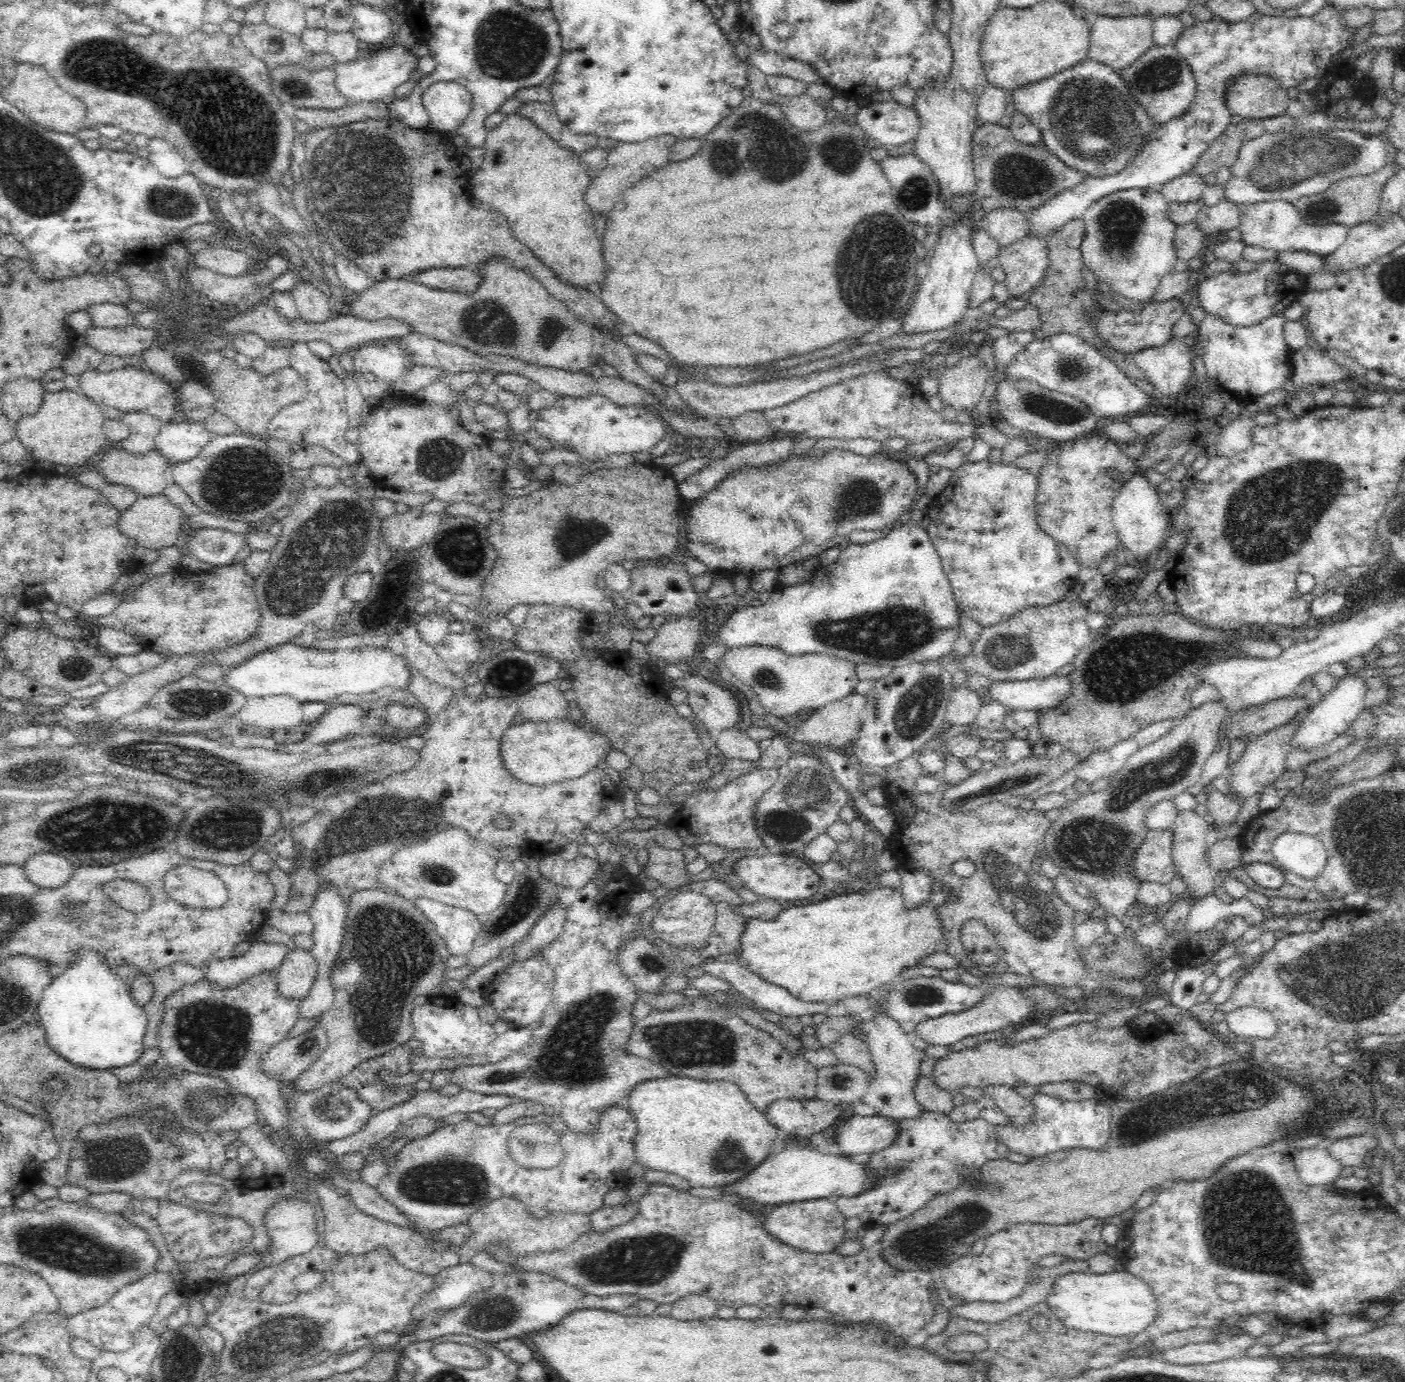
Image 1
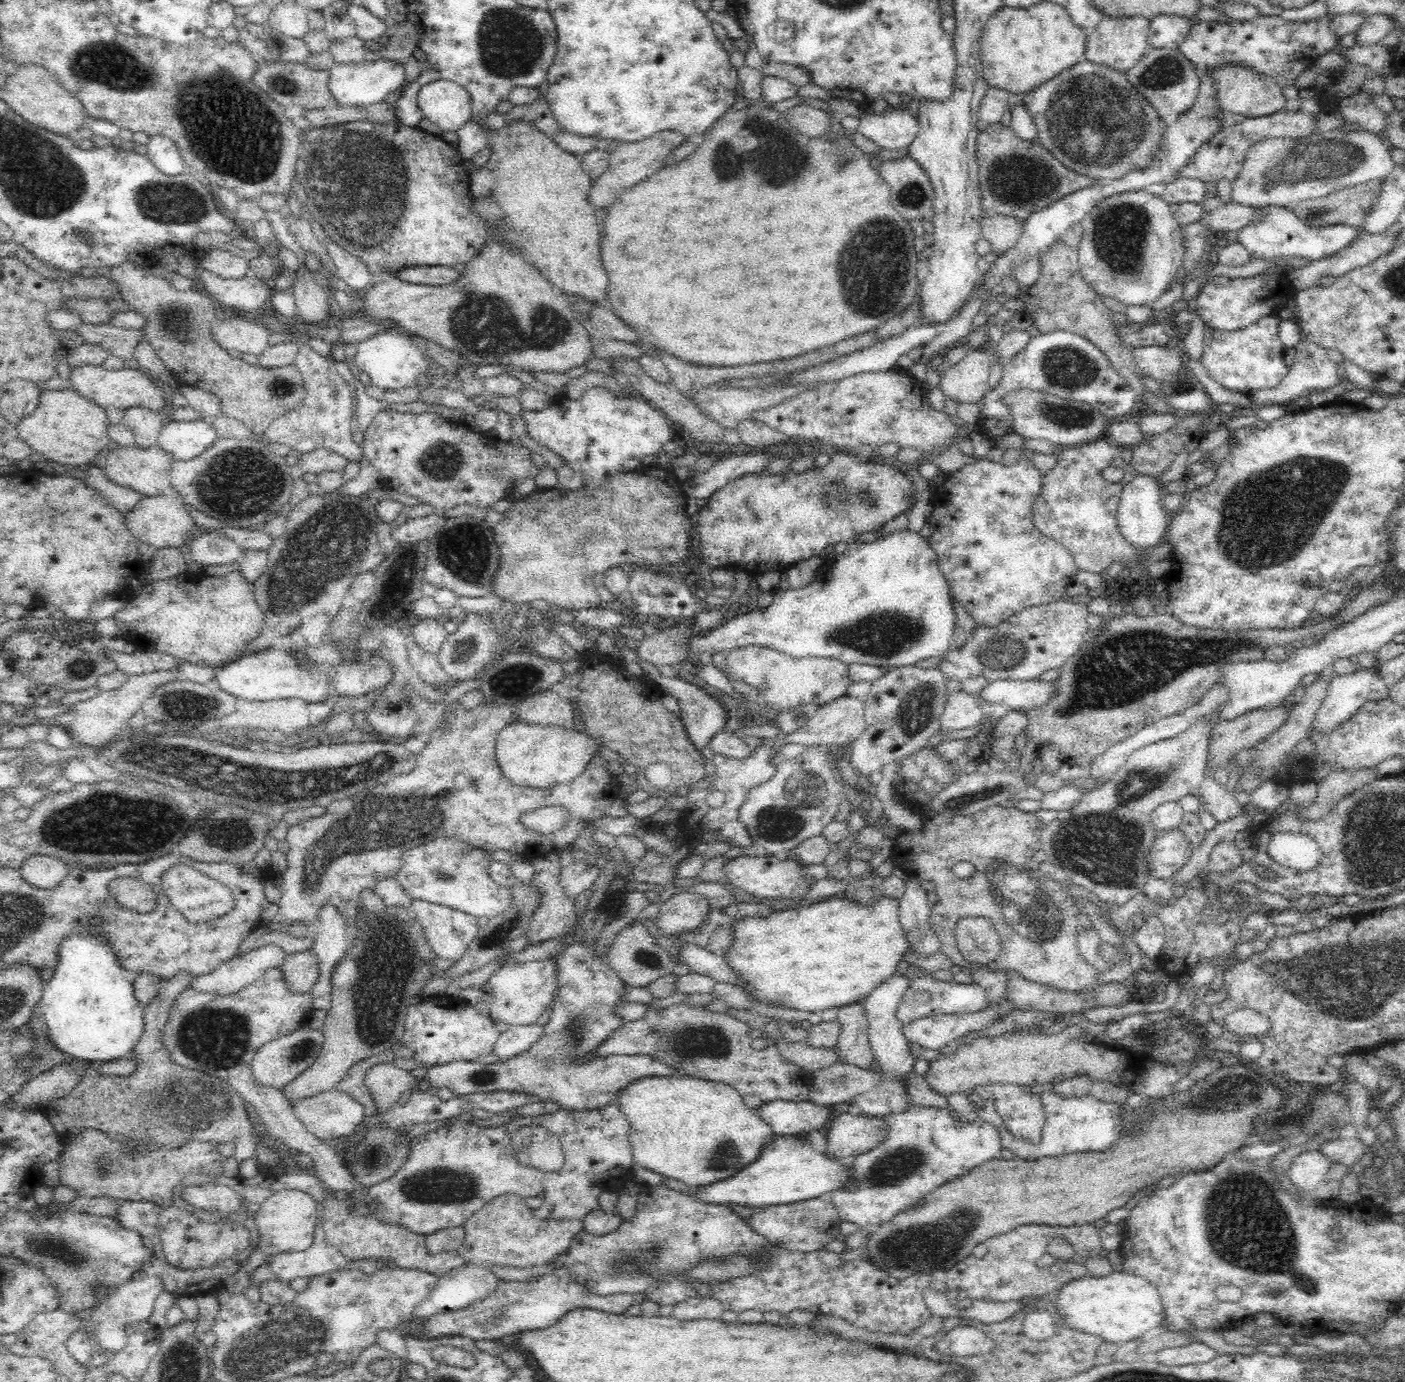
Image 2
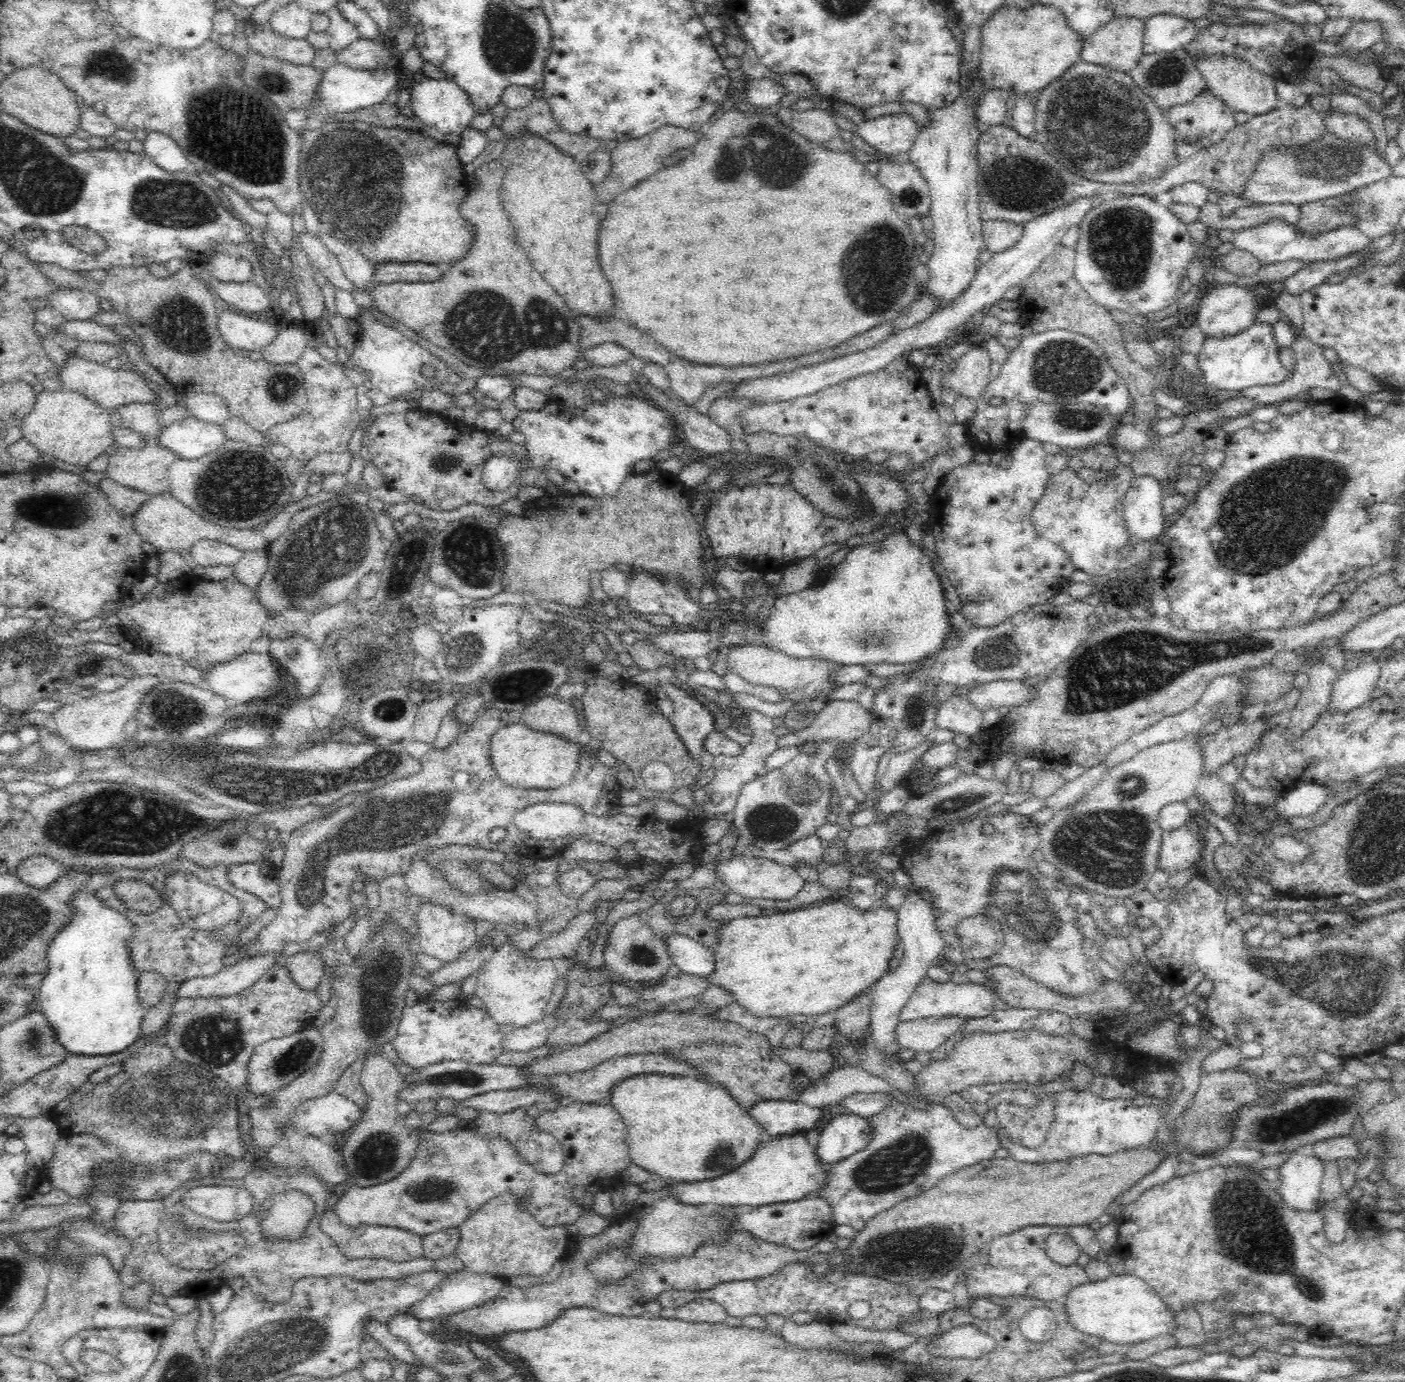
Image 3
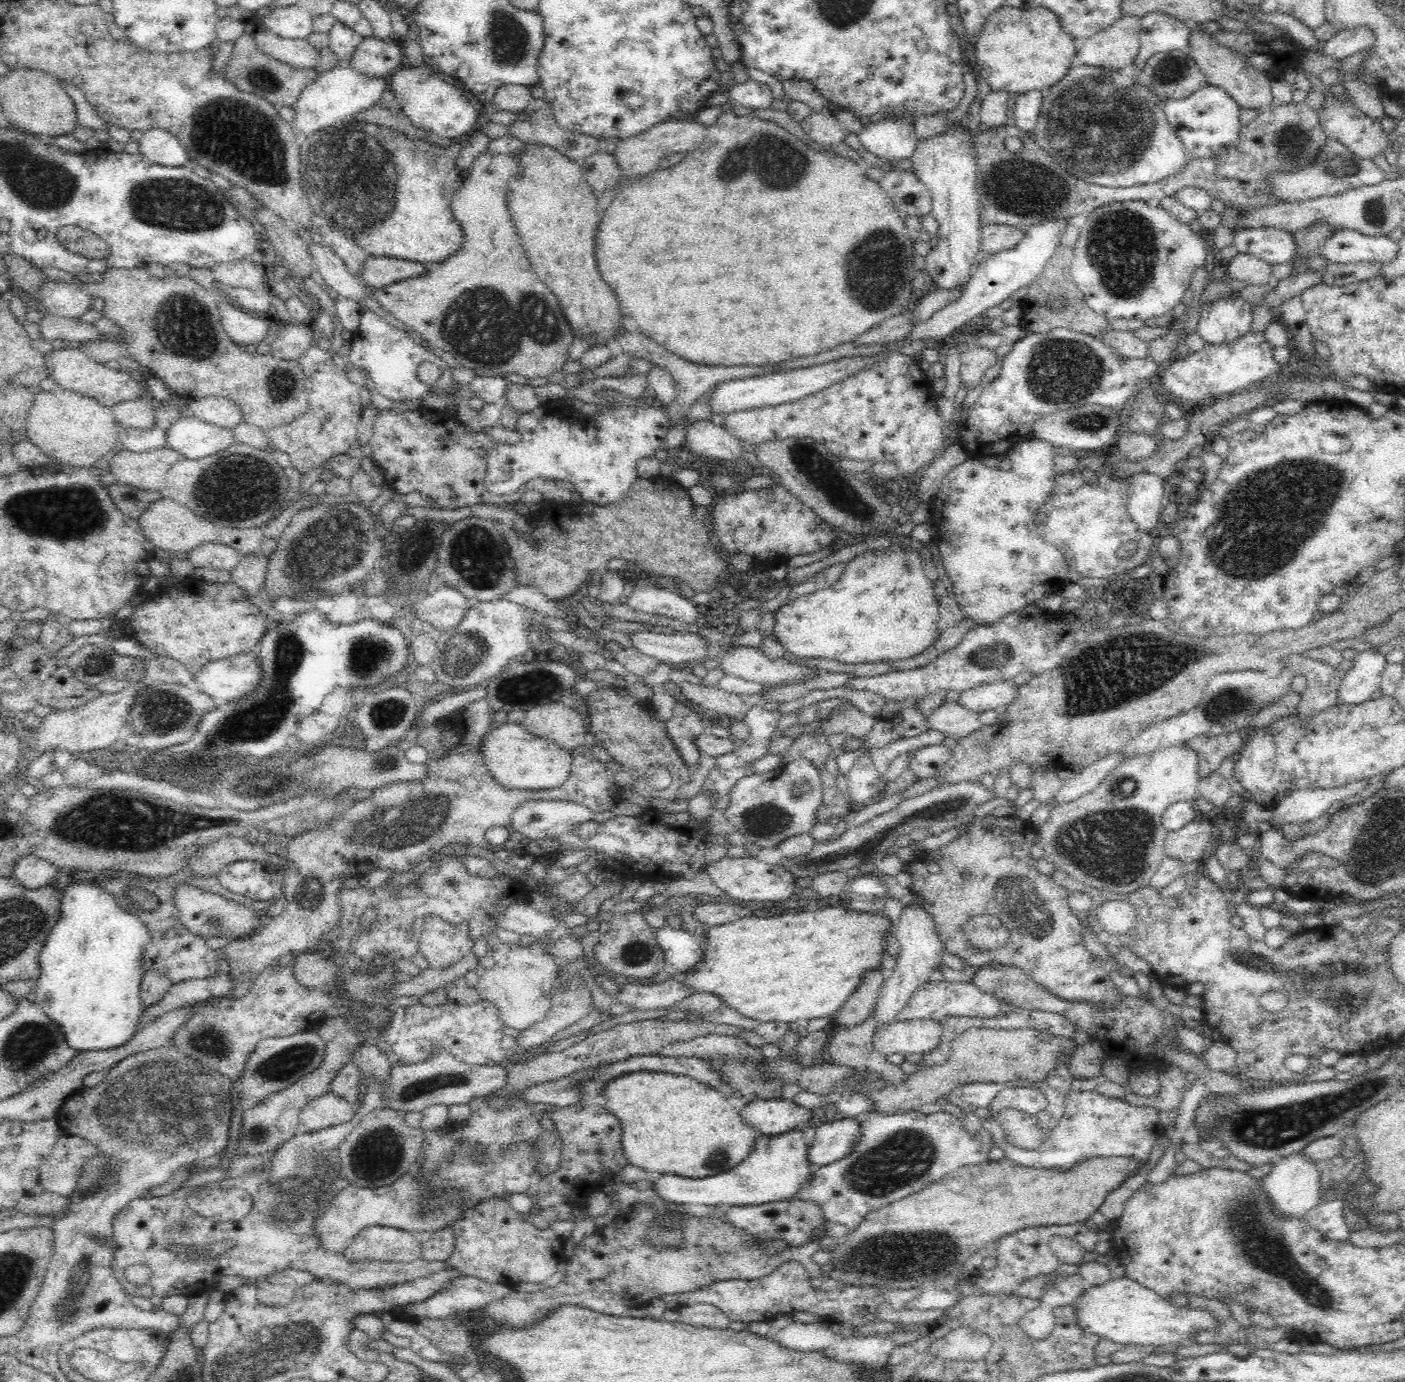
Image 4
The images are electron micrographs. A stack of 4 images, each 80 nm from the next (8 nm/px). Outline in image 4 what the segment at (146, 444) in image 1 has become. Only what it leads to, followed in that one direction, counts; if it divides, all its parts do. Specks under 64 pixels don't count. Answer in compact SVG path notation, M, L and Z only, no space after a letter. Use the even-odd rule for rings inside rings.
M140 398L123 401L111 407L120 428L149 428L155 420L155 410L154 403Z

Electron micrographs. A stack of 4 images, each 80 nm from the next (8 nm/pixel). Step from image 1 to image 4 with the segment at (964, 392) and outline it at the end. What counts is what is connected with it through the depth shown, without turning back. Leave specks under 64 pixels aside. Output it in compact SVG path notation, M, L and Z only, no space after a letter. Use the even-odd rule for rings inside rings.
M982 347L968 349L961 354L960 377L962 384L967 389L978 386L986 371L1000 362L1001 359L998 360L995 350Z

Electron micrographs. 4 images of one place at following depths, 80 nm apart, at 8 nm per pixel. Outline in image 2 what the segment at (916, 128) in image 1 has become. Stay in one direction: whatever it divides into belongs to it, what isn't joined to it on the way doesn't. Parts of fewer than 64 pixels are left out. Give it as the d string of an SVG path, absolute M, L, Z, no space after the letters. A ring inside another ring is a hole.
M891 106L877 114L864 112L859 118L858 133L895 155L905 154L918 132L918 119L902 106Z

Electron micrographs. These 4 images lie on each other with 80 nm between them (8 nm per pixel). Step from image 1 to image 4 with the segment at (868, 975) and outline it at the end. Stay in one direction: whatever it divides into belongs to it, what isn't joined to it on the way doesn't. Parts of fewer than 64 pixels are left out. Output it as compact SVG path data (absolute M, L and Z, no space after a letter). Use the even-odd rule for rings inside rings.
M821 905L804 910L783 912L772 917L749 915L726 924L708 927L704 940L703 960L694 969L674 972L672 978L690 987L690 995L712 993L728 1007L754 1020L799 1022L812 1018L834 1017L858 986L862 973L880 969L885 950L884 932L890 928L883 913L856 911L842 905Z

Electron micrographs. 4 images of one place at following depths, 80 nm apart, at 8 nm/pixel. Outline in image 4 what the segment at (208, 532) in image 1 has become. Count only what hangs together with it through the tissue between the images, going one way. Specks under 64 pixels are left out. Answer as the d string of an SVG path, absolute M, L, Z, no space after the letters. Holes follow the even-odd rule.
M206 543L188 551L185 557L195 568L209 567L210 569L230 574L230 571L236 568L242 556L242 553L229 546Z

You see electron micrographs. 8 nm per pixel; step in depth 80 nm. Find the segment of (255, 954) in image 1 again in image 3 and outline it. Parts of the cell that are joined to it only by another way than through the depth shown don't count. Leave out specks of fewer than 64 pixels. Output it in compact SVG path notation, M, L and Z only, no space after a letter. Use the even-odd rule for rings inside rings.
M264 954L256 958L247 958L231 962L217 974L196 977L180 982L176 990L176 1000L192 997L226 997L250 988L268 968L282 961L283 954Z

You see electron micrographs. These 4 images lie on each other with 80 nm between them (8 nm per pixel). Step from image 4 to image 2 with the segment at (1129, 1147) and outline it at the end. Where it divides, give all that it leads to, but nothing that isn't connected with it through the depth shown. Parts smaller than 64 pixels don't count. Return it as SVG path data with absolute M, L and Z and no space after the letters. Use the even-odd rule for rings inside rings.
M1044 1091L1039 1094L1047 1119L1042 1129L1039 1143L1030 1143L1026 1139L1014 1137L995 1110L995 1103L991 1099L984 1099L984 1108L975 1106L976 1115L981 1121L994 1125L1000 1135L1002 1148L1011 1150L1013 1158L1025 1161L1067 1155L1075 1152L1106 1152L1114 1143L1122 1138L1123 1106L1115 1102L1104 1102L1094 1098L1090 1093L1084 1096L1062 1096L1054 1091Z

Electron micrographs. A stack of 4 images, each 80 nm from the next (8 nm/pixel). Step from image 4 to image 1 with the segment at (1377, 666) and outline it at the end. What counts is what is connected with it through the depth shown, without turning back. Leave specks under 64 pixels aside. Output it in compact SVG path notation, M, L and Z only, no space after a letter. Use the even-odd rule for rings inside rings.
M1353 674L1336 677L1336 685L1322 697L1319 703L1314 704L1311 711L1301 720L1293 736L1293 747L1304 748L1304 750L1320 747L1334 740L1344 730L1348 730L1354 718L1365 708L1365 696L1368 691L1367 679Z

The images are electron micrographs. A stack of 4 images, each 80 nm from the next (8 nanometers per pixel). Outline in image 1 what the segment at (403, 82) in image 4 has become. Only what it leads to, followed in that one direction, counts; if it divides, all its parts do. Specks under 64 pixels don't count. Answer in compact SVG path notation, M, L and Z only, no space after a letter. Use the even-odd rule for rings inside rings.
M438 81L423 90L422 105L436 132L453 134L471 113L473 100L464 85L454 81Z

